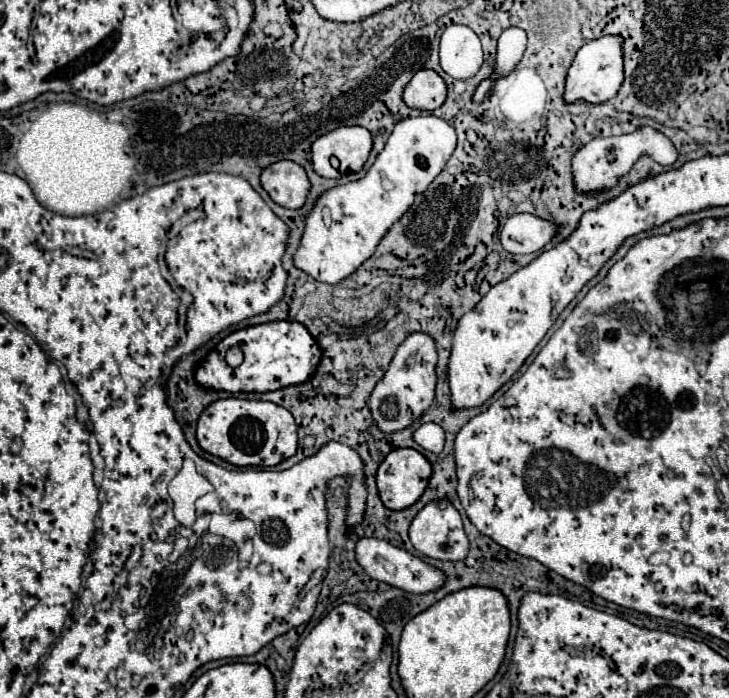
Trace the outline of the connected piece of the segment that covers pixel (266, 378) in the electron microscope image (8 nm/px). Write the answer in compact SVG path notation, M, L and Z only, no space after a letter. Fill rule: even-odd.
M295 320L267 322L267 324L249 326L245 330L237 330L229 334L225 340L221 340L217 348L207 356L207 362L199 366L199 370L195 372L195 378L199 378L203 386L211 386L213 390L271 392L285 386L307 382L317 372L321 356L323 356L321 346L303 324ZM231 346L239 346L245 354L243 364L237 368L231 368L229 364L225 364L225 352Z

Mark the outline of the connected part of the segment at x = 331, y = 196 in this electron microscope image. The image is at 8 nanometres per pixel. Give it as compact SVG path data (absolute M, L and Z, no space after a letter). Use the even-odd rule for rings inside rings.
M417 116L417 118L407 118L407 120L399 122L395 126L393 134L389 136L383 152L377 156L375 164L367 170L365 178L361 178L357 182L349 182L345 186L335 186L317 200L313 212L305 218L307 226L305 226L305 232L301 238L301 246L295 254L295 266L301 268L311 278L315 278L317 282L325 282L325 284L339 284L341 280L351 276L365 260L369 260L373 256L381 238L409 210L409 206L415 200L415 192L423 192L435 180L435 176L443 170L443 166L447 164L447 160L451 158L451 154L455 150L455 144L457 144L455 130L441 118ZM325 208L329 208L329 212L331 212L329 222L325 222L325 218L323 218Z

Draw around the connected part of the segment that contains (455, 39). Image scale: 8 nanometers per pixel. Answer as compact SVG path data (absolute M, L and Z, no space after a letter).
M453 24L445 28L439 46L441 68L453 78L473 78L483 64L479 36L469 26Z

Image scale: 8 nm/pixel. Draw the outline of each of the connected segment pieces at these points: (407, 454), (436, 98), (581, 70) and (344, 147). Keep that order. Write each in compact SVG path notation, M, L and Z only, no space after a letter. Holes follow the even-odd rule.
M413 448L393 450L377 470L377 488L383 504L403 510L415 504L431 478L431 462Z
M419 70L405 88L403 100L409 108L433 112L443 106L447 98L447 84L435 70Z
M607 34L601 38L589 40L579 48L567 74L567 86L565 86L563 98L567 102L577 102L583 98L591 104L601 104L611 100L617 94L623 78L625 78L623 76L623 38L617 34L615 36Z
M343 126L315 140L311 146L313 170L323 178L339 178L347 172L359 172L367 162L373 148L373 136L361 126ZM337 156L341 168L335 170L329 164L329 158Z

